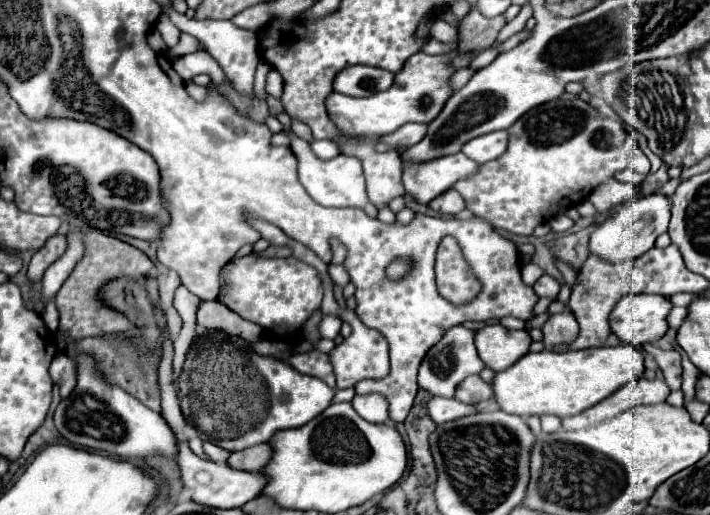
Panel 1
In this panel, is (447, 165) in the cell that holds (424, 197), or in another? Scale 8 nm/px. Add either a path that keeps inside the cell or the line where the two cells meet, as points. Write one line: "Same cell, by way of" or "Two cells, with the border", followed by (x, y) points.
Same cell, by way of (436, 181)

